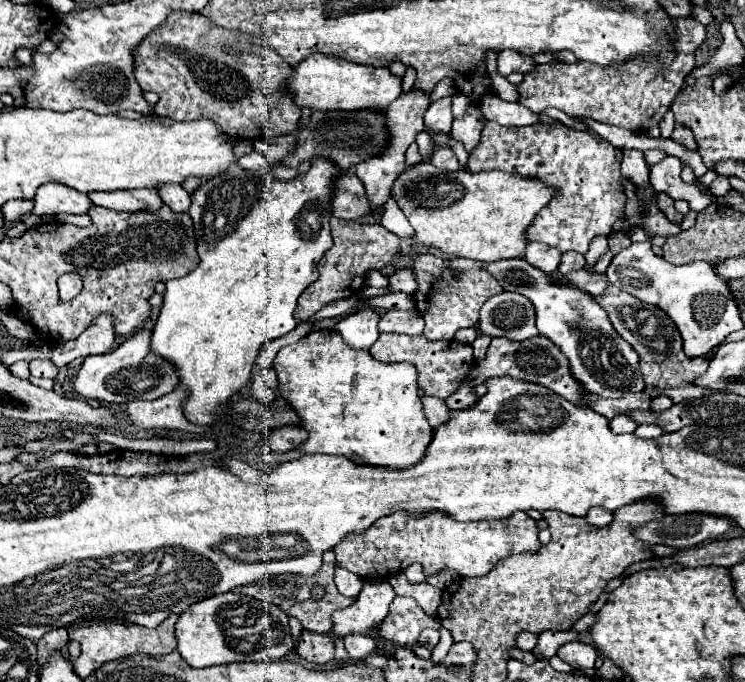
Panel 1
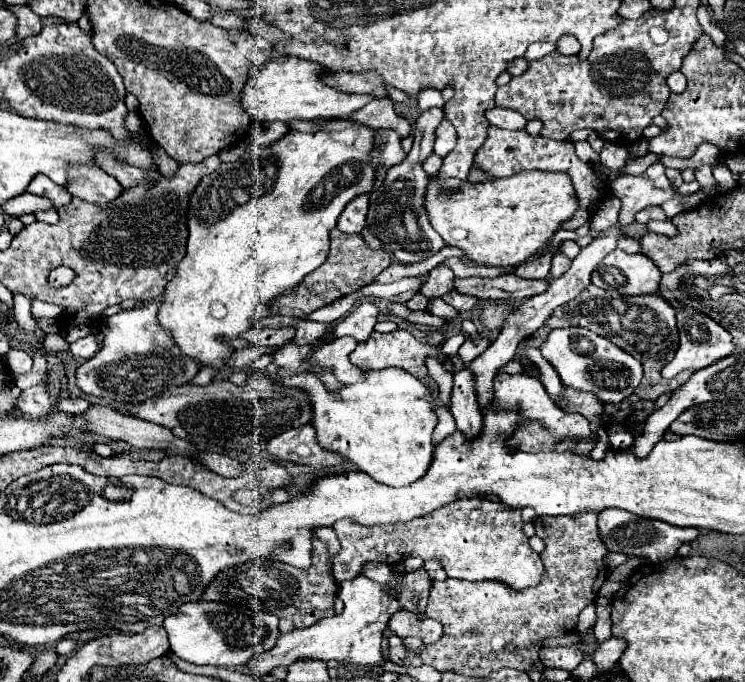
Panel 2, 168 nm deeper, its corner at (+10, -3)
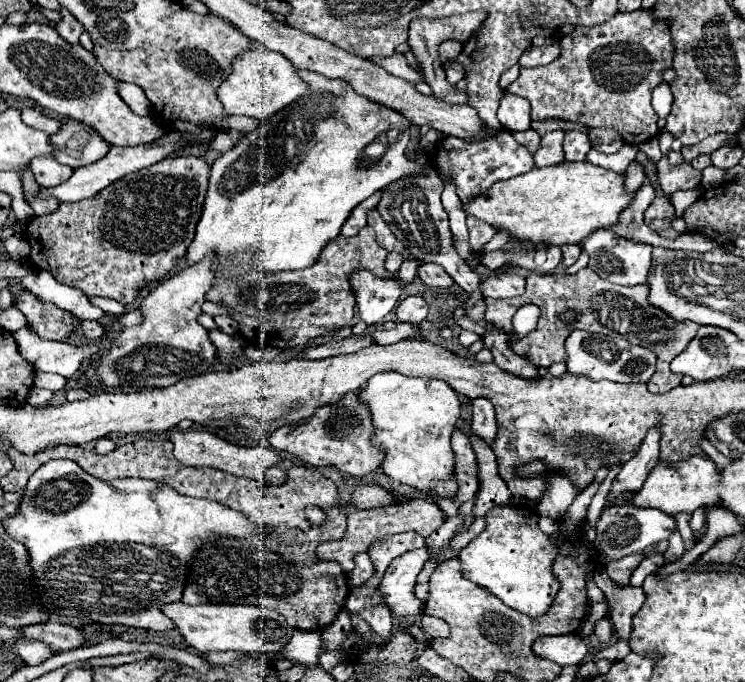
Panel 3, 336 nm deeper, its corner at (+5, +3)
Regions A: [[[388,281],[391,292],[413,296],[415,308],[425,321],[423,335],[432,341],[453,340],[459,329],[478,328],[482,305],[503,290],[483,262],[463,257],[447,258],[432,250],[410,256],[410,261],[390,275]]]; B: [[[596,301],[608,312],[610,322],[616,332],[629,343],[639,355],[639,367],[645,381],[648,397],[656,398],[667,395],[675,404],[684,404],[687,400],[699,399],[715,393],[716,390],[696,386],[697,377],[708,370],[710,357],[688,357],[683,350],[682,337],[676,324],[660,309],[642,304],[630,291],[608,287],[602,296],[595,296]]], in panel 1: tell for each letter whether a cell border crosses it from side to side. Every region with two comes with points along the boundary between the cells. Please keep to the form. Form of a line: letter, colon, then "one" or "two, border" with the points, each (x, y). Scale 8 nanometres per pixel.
A: two, border (401, 269), (407, 268), (413, 275), (416, 284), (413, 294)
B: one

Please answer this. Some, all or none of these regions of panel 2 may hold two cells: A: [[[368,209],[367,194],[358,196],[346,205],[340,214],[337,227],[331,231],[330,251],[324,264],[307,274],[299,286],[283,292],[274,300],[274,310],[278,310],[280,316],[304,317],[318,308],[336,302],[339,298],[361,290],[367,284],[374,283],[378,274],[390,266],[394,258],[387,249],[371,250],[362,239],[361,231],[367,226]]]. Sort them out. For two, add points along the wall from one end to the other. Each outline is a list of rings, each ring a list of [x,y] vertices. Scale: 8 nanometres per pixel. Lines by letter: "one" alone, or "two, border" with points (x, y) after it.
A: two, border (337, 227), (340, 231), (346, 233), (360, 233)

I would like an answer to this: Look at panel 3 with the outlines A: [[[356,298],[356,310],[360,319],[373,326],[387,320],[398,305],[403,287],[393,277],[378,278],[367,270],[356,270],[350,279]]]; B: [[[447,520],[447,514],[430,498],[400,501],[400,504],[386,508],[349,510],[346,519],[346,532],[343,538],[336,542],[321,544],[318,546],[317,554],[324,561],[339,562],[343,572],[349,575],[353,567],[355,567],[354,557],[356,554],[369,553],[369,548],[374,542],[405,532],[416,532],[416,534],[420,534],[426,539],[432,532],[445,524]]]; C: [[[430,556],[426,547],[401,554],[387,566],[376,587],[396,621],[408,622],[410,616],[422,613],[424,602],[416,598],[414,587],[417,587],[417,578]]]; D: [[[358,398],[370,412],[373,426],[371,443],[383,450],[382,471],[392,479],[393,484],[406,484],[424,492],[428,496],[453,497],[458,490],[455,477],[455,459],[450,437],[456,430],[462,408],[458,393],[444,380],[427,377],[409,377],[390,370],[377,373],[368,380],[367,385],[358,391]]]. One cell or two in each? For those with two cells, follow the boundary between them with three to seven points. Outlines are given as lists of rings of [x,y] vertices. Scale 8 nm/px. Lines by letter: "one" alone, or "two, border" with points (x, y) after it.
A: one
B: one
C: one
D: one

